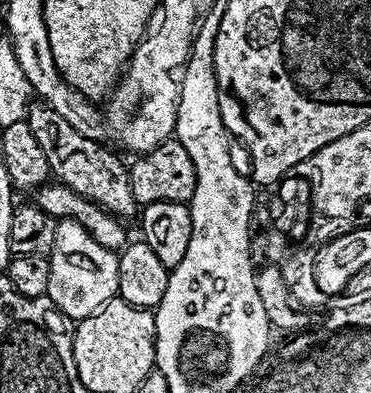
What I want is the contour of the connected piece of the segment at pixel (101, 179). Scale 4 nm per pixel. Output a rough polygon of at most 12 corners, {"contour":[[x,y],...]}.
{"contour":[[43,102],[26,119],[52,176],[100,205],[129,167]]}

